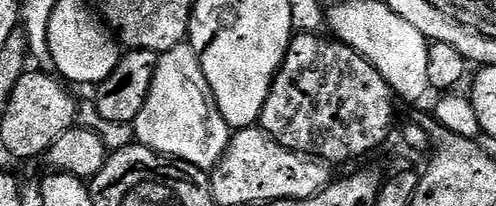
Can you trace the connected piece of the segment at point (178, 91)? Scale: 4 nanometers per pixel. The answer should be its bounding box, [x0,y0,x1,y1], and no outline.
[134,43,230,172]

